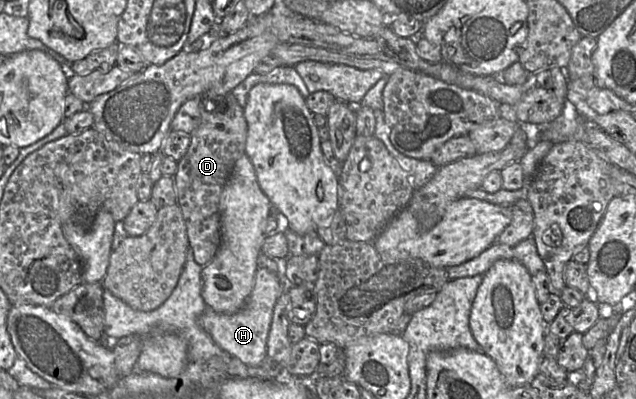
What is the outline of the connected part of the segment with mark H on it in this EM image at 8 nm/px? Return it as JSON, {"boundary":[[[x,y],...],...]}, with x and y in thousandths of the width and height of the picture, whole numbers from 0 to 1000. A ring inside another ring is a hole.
{"boundary":[[[406,672],[398,727],[381,774],[366,787],[343,784],[330,769],[313,794],[314,817],[354,882],[388,917],[407,915],[420,897],[420,850],[431,767],[443,734],[443,707],[418,672]]]}

